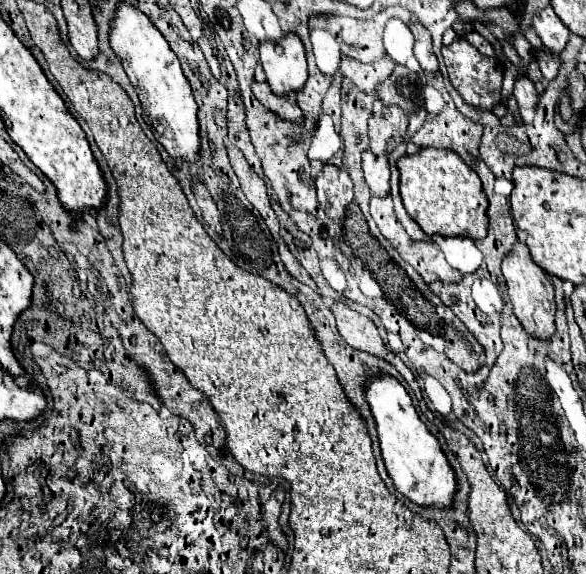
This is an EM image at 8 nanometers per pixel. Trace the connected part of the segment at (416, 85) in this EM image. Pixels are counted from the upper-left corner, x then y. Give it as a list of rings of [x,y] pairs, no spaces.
[[[397,65],[389,79],[377,85],[379,97],[385,105],[403,107],[405,113],[415,113],[423,107],[423,85],[417,73],[403,65]]]

